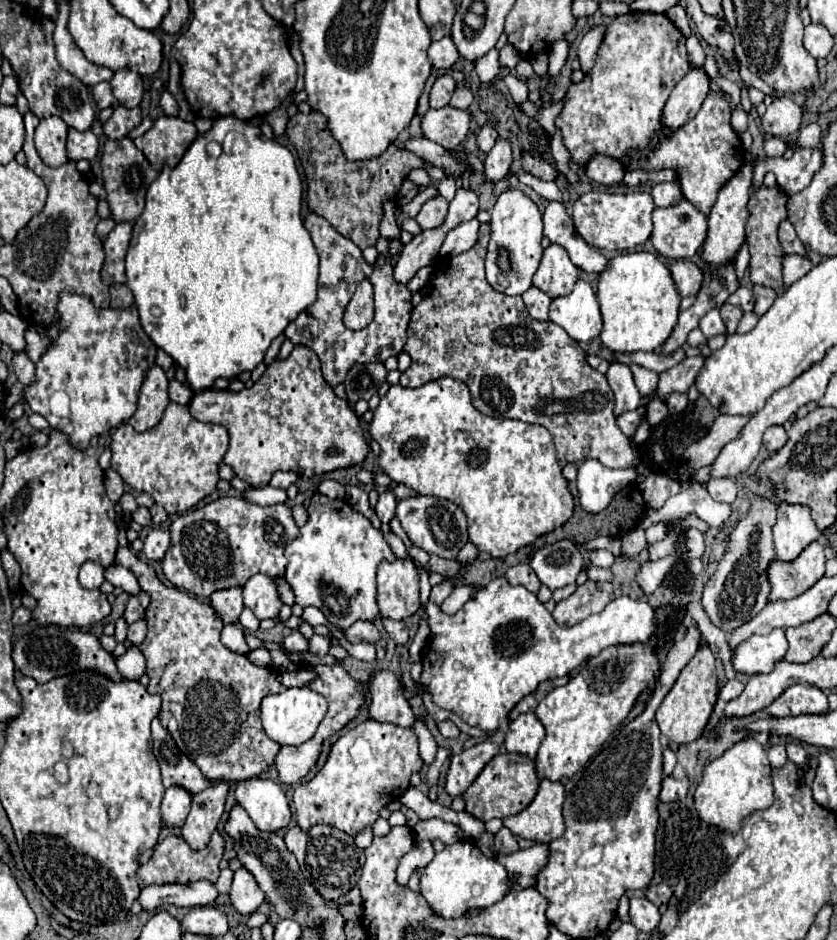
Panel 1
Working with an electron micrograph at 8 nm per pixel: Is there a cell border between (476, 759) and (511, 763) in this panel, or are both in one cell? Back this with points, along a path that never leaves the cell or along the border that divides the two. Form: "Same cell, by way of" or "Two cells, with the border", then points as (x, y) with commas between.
Two cells, with the border (460, 797), (483, 771), (483, 768), (497, 754), (500, 754), (502, 749)

